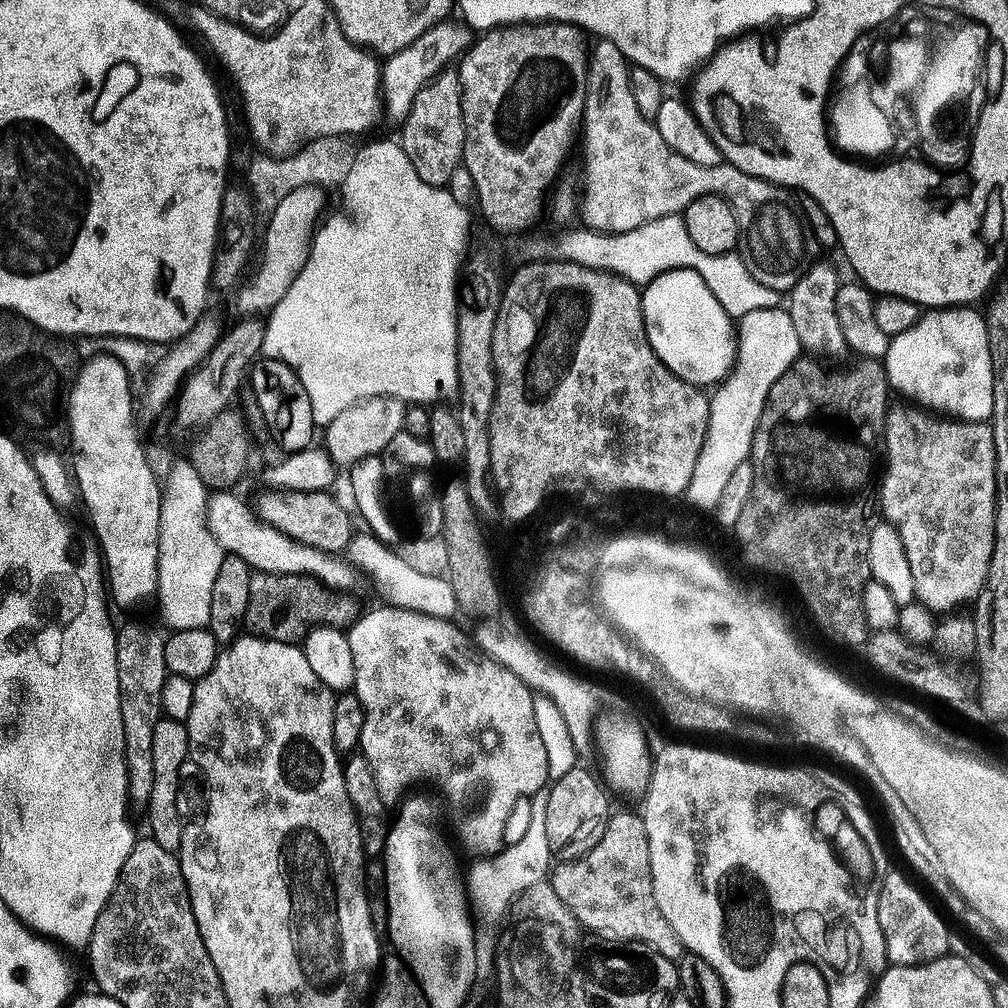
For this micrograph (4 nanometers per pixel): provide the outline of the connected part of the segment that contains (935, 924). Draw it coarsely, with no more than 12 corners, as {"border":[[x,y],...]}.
{"border":[[896,870],[879,885],[889,965],[949,955],[952,932]]}

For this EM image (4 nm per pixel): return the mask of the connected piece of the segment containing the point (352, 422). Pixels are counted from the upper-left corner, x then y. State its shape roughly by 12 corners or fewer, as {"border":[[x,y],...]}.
{"border":[[364,400],[327,425],[337,467],[387,453],[407,405]]}

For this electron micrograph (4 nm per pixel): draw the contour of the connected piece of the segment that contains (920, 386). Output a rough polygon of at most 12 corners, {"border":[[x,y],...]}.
{"border":[[935,309],[889,341],[889,385],[964,423],[991,421],[985,317]]}

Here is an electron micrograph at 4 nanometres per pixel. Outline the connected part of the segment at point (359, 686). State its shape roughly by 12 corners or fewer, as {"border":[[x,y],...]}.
{"border":[[455,623],[347,633],[385,801],[440,791],[477,861],[545,791],[534,693]]}

